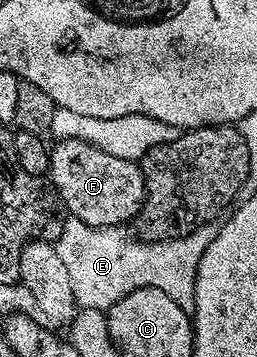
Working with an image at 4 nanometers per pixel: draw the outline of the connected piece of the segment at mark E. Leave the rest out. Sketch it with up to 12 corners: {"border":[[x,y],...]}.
{"border":[[64,218],[54,240],[76,308],[133,289],[195,310],[197,265],[220,224],[148,241]]}

